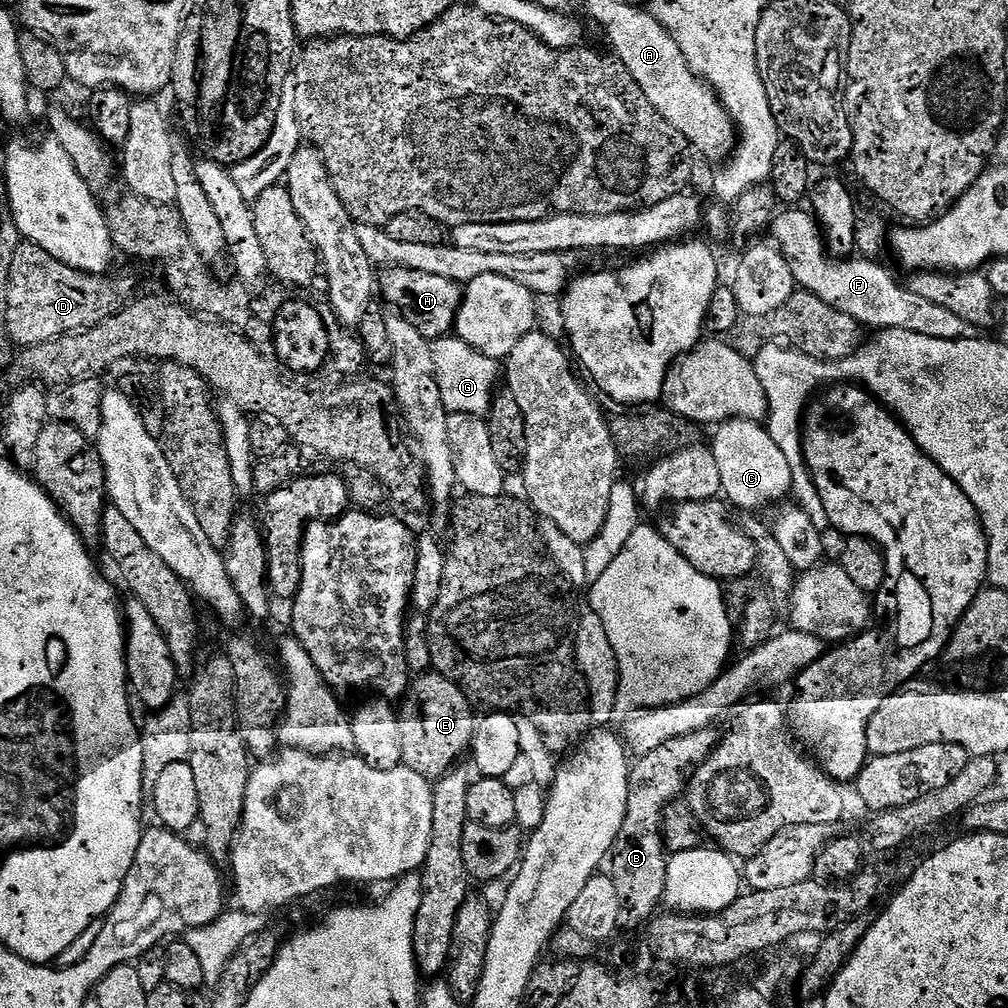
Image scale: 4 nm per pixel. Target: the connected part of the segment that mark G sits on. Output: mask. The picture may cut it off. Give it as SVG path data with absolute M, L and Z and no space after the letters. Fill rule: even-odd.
M452 334L431 341L431 346L438 390L442 390L442 402L447 406L449 413L461 412L471 416L487 417L492 409L492 397L498 388L496 379L499 376L501 379L502 376L501 365Z

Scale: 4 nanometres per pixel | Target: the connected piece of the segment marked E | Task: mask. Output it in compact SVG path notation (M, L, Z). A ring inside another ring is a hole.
M420 674L411 681L410 691L399 709L403 767L435 782L457 767L460 755L472 747L478 719L474 705L454 682L437 674ZM405 703L405 704L404 704Z

